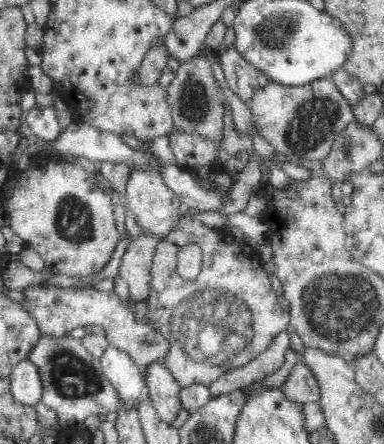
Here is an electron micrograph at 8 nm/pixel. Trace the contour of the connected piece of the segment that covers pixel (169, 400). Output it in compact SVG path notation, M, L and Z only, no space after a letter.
M156 362L148 370L145 385L157 415L170 428L171 423L178 417L178 411L183 407L179 383L164 363Z

